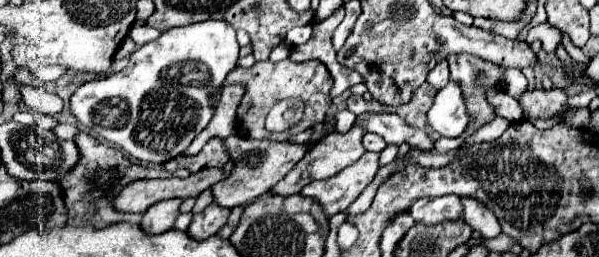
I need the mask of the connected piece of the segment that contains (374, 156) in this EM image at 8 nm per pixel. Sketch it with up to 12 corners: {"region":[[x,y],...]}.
{"region":[[366,151],[356,163],[300,193],[314,197],[332,217],[372,183],[380,153]]}

